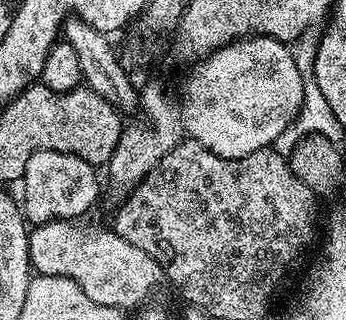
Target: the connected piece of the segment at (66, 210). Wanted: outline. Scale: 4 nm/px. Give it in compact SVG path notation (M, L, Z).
M38 150L30 154L30 162L26 162L26 170L22 177L24 184L24 200L22 196L22 211L24 219L29 225L35 226L45 224L51 220L76 220L83 212L88 212L92 208L92 203L96 200L96 195L100 192L100 180L96 177L97 169L91 164L87 164L82 158L74 154L66 154L58 150Z

